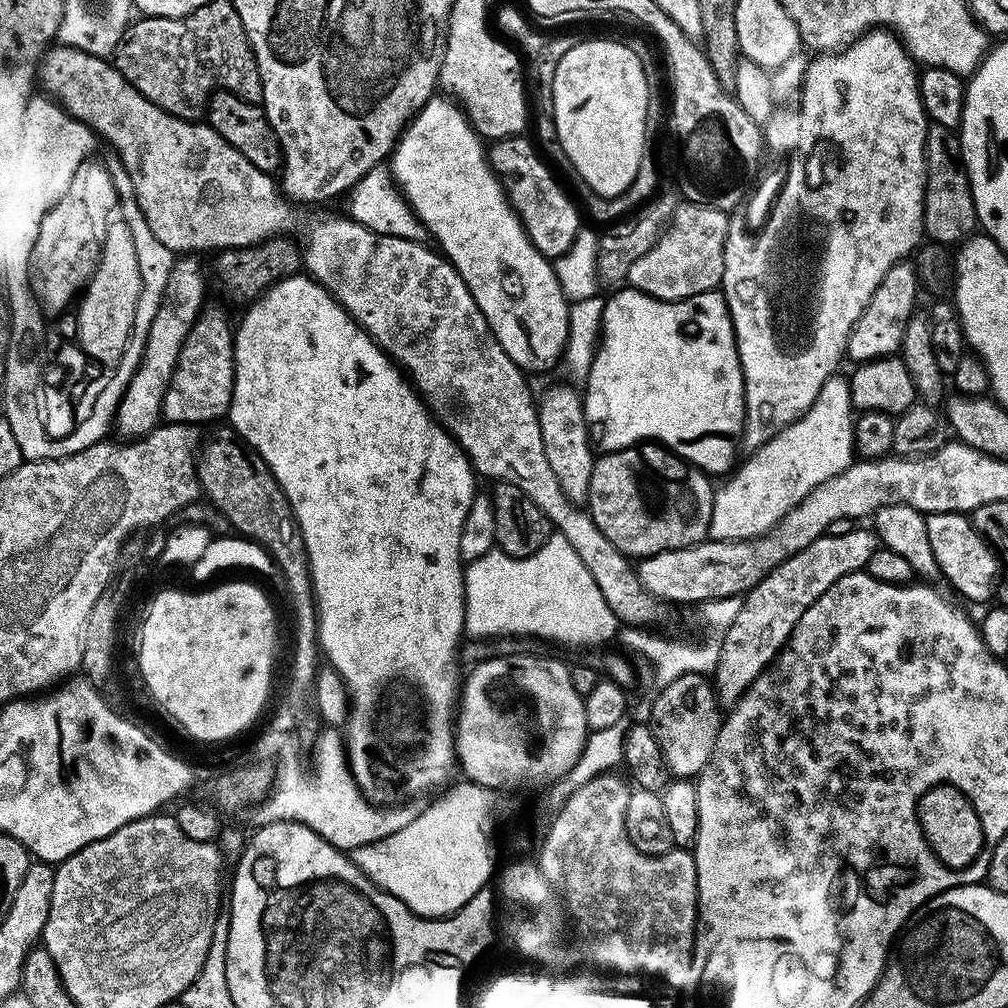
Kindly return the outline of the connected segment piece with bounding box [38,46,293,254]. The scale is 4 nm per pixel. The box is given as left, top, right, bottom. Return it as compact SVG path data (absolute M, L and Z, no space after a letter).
M52 46L44 53L44 59L40 61L38 80L42 88L44 84L43 91L55 97L59 104L76 120L88 125L101 141L109 140L112 143L112 148L116 151L115 155L123 162L124 168L132 179L131 191L136 197L136 204L140 207L140 215L150 226L154 238L158 238L158 242L162 242L162 246L166 246L169 252L173 254L205 254L204 252L210 251L211 248L216 248L215 250L249 248L252 244L262 244L265 240L271 240L273 236L289 231L287 228L292 224L293 205L286 199L283 191L278 187L277 181L276 184L272 181L275 179L269 173L258 170L258 166L246 162L246 158L242 158L242 154L238 154L238 150L229 146L214 129L208 127L207 123L183 120L177 116L172 116L158 106L154 106L154 102L150 102L142 94L138 94L138 90L134 90L134 86L130 86L130 82L126 82L126 78L122 78L122 74L116 68L115 63L102 57L96 57L94 54L84 53L80 49Z

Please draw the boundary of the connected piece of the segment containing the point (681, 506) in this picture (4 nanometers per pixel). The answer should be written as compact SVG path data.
M640 442L635 446L608 450L605 456L596 456L594 470L590 474L590 490L586 511L594 526L618 546L618 550L629 558L643 558L665 552L671 548L685 548L698 544L708 536L712 517L714 484L695 464L677 456L670 448L659 442Z

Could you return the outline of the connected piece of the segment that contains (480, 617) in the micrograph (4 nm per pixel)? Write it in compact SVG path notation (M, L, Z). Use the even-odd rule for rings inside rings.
M553 534L548 537L538 551L529 556L507 556L505 552L493 550L485 554L482 558L471 561L464 570L464 631L469 635L476 636L496 636L499 632L537 632L544 640L557 640L560 644L573 644L580 648L583 644L604 644L608 639L615 637L618 632L618 621L614 610L606 606L606 598L602 598L602 590L598 590L598 582L590 578L590 570L582 566L582 558L574 554L574 546L564 536Z

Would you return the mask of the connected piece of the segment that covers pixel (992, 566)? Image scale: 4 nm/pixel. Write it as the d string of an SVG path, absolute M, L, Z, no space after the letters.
M963 512L927 513L926 535L930 538L930 547L934 549L934 558L938 558L940 576L948 579L953 590L961 592L966 599L987 605L987 600L997 591L996 579L1000 576L1002 565L992 545L980 535L971 519Z

